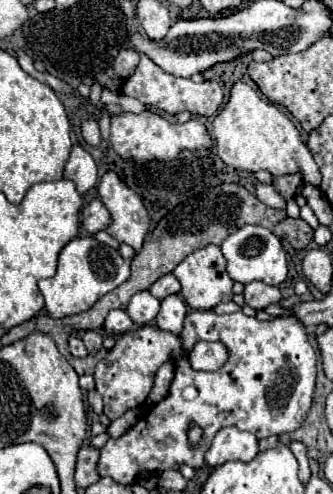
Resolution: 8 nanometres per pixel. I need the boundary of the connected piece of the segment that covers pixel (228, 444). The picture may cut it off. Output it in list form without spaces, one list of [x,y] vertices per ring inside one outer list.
[[[228,426],[220,430],[208,452],[206,452],[206,464],[208,466],[220,466],[230,460],[240,460],[240,462],[250,462],[258,454],[258,438],[250,432],[242,432],[236,426]]]

